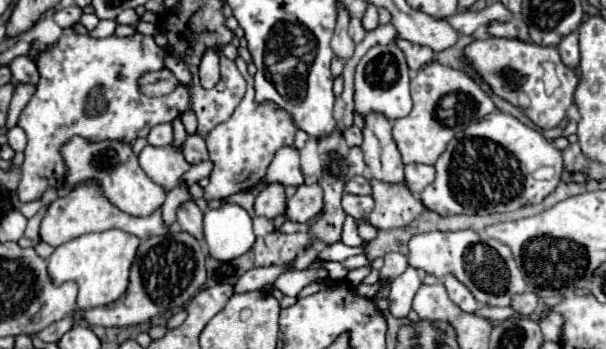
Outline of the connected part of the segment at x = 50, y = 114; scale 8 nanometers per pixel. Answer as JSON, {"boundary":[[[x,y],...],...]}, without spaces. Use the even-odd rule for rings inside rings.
{"boundary":[[[73,27],[63,29],[59,41],[55,47],[49,47],[45,43],[33,41],[29,57],[37,57],[37,69],[41,73],[41,81],[31,97],[31,101],[25,105],[19,117],[19,125],[27,133],[27,149],[25,149],[25,161],[21,165],[23,179],[21,179],[21,203],[33,201],[41,197],[41,193],[47,187],[59,187],[63,183],[65,175],[65,163],[61,161],[59,147],[73,135],[87,137],[91,141],[101,141],[101,139],[119,139],[125,143],[135,141],[137,137],[147,137],[147,133],[159,125],[159,123],[171,123],[175,117],[183,115],[189,107],[189,91],[185,87],[177,87],[173,93],[163,95],[163,97],[145,97],[137,89],[137,79],[147,73],[147,71],[157,71],[163,69],[165,61],[165,47],[159,47],[153,37],[135,33],[133,37],[105,37],[105,39],[95,39],[91,35],[79,35],[75,33]]]}

